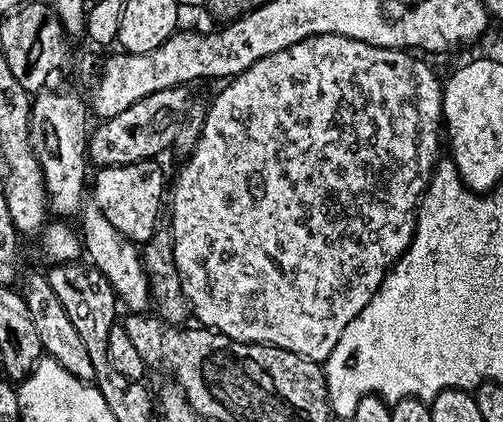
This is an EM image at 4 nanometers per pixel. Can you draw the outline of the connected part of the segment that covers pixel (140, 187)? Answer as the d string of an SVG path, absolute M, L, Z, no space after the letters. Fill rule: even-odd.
M157 159L137 160L131 164L121 164L115 168L99 167L98 177L93 177L92 192L94 188L93 203L98 205L98 209L104 214L104 218L108 218L108 222L112 222L112 226L116 226L116 230L120 230L120 234L124 234L129 240L133 240L135 244L142 246L146 241L154 237L154 233L159 231L158 211L163 211L164 200L162 204L162 168L158 165Z

